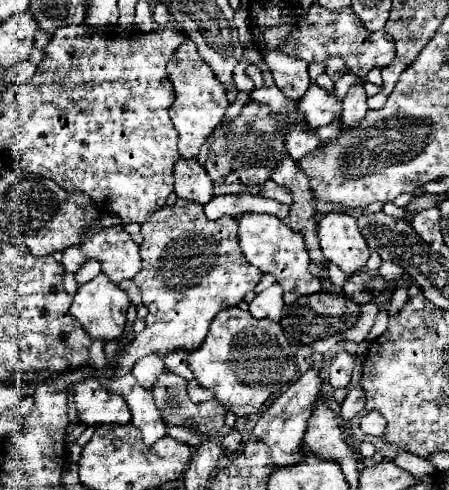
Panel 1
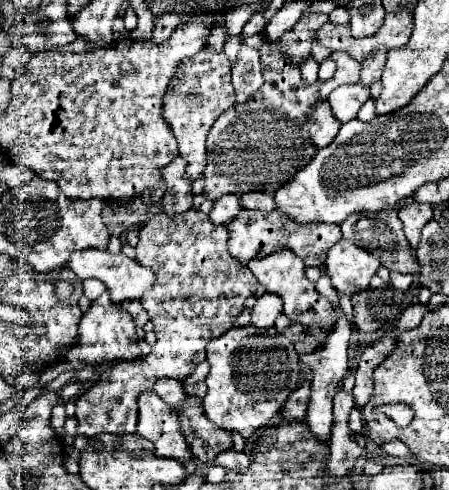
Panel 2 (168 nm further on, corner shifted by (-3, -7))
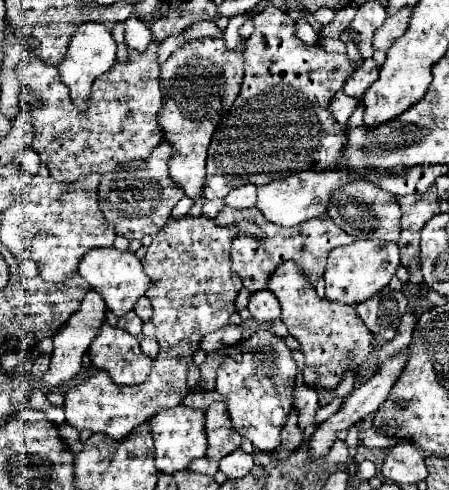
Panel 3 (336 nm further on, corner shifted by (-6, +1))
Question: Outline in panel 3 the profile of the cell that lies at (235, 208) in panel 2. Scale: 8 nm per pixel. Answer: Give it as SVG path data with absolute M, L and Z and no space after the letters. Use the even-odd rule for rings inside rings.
M204 200L202 214L204 214L206 218L214 218L214 216L220 212L222 206L224 206L224 200Z

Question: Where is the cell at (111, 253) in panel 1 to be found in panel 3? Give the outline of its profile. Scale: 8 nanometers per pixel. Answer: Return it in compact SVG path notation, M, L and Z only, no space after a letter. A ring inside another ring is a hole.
M96 248L90 250L82 262L80 262L80 276L102 296L102 300L106 302L106 308L110 312L114 312L118 318L122 318L124 314L128 314L136 300L140 296L144 296L144 292L148 290L148 276L144 274L142 262L136 258L136 254L132 252L120 252L116 248Z

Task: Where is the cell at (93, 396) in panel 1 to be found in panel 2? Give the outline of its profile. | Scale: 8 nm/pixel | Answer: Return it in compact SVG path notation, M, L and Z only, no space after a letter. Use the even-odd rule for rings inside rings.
M195 208L183 214L157 214L147 220L135 250L137 262L149 264L155 272L155 284L143 294L141 304L155 326L157 342L147 356L107 368L99 382L75 400L79 436L135 432L137 396L151 390L157 378L187 378L205 360L207 342L233 326L259 282L247 266L227 252L227 240L227 226L215 226L205 212Z

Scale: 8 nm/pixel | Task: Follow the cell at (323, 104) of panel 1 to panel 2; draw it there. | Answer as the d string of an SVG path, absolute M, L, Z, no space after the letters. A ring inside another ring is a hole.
M347 84L347 86L339 86L335 88L327 102L331 104L333 116L343 124L347 120L353 120L359 112L359 108L369 100L369 88L361 86L361 84Z

